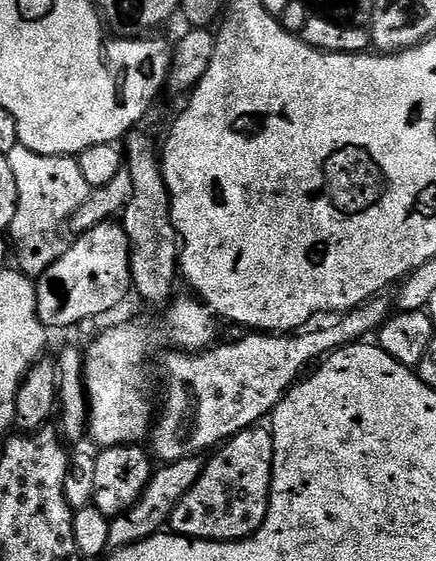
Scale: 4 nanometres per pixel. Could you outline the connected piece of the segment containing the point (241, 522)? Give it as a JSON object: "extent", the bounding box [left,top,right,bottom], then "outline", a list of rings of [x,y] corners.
{"extent":[168,424,274,542],"outline":[[[259,424],[241,430],[209,455],[200,480],[192,484],[188,496],[172,512],[168,526],[173,533],[213,542],[238,542],[254,535],[264,524],[274,475],[274,436],[264,427]]]}

